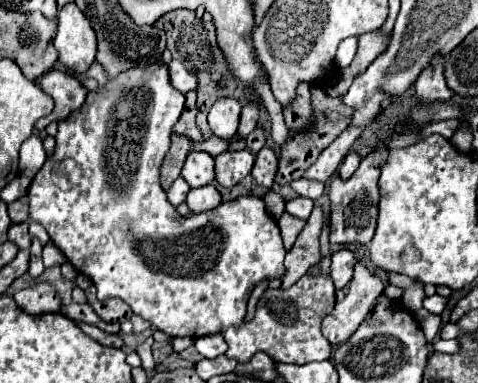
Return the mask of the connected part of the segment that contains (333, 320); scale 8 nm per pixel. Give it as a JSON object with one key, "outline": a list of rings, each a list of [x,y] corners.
{"outline":[[[357,262],[347,296],[335,304],[333,312],[323,322],[325,338],[333,346],[347,342],[353,330],[357,330],[357,326],[361,324],[361,320],[365,320],[365,316],[373,310],[383,290],[383,282],[375,274],[371,274],[363,264]]]}

